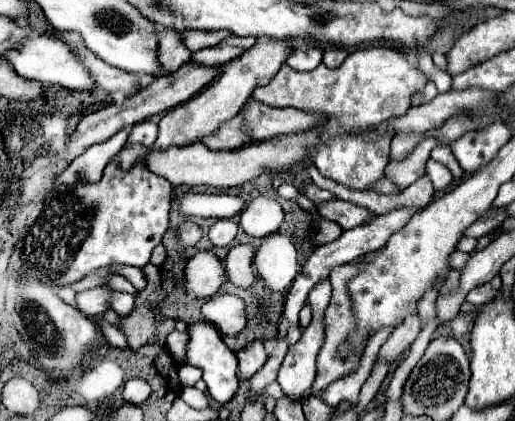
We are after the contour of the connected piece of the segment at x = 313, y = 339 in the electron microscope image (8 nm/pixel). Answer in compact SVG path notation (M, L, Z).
M322 280L320 284L316 284L314 292L310 292L308 302L312 304L312 322L306 330L302 330L300 342L294 348L288 350L288 354L286 354L286 358L280 366L278 384L282 386L286 396L292 398L292 400L304 400L312 394L312 384L314 384L314 378L316 378L316 356L318 356L318 352L324 344L324 310L328 308L330 294L332 294L332 286L330 286L328 280Z

